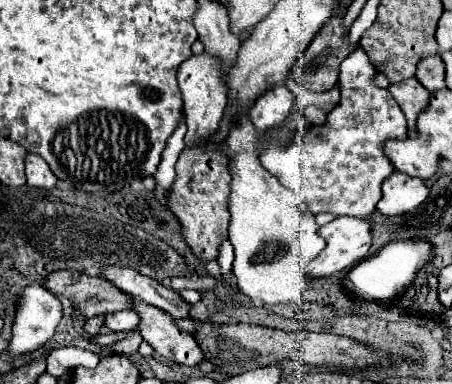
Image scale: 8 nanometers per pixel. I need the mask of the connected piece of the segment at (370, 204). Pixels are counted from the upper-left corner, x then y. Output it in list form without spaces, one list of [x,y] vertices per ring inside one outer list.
[[[353,50],[341,62],[337,82],[341,100],[327,114],[327,122],[323,126],[311,126],[305,134],[295,136],[271,158],[277,164],[271,166],[273,174],[279,174],[279,180],[287,188],[301,192],[311,214],[331,212],[335,216],[367,218],[377,210],[375,206],[383,196],[383,180],[395,172],[383,146],[387,140],[407,138],[407,120],[393,96],[373,84],[373,74],[375,68],[365,50]]]

